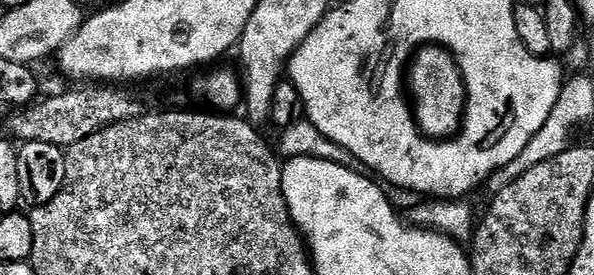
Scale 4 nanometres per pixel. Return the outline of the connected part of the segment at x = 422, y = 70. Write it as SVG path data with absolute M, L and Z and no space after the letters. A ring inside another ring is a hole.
M414 42L414 46L410 46L410 54L402 58L402 70L398 70L398 98L402 98L402 106L406 106L406 114L410 114L410 126L414 126L414 134L418 134L422 142L430 142L430 146L450 146L450 142L458 142L458 138L466 134L466 122L470 122L470 82L466 82L466 70L462 70L458 54L454 54L446 42Z

